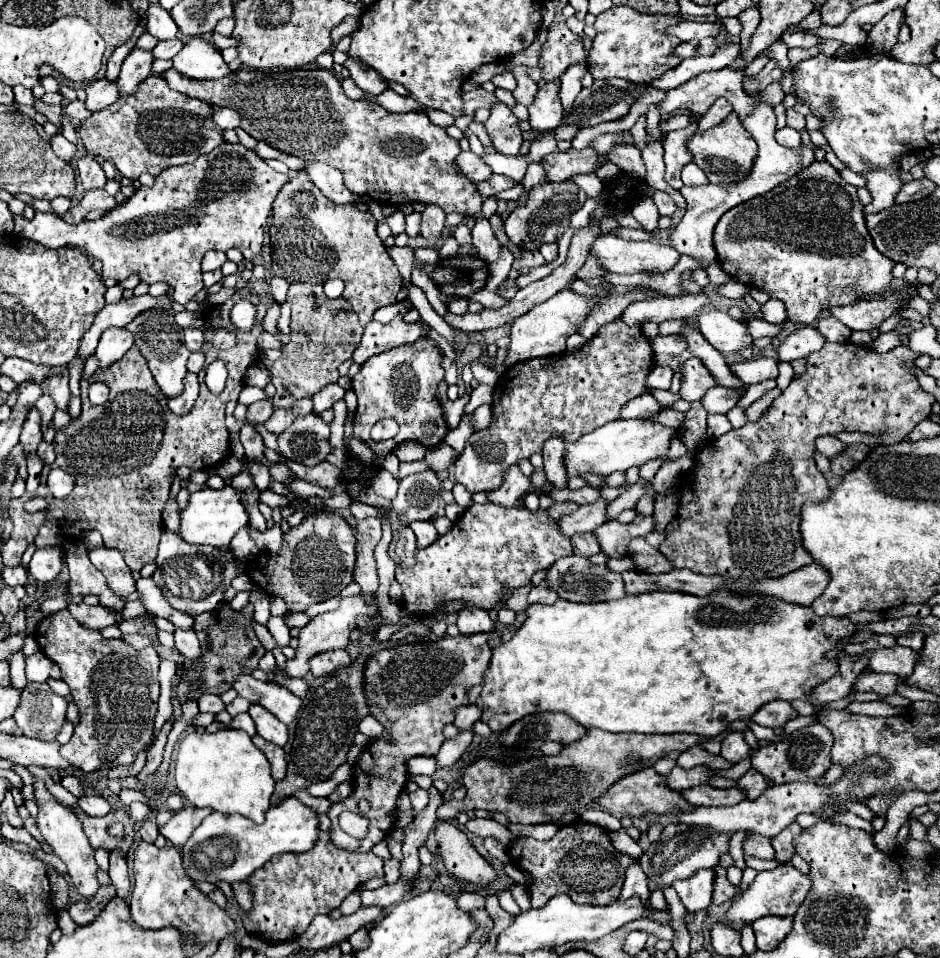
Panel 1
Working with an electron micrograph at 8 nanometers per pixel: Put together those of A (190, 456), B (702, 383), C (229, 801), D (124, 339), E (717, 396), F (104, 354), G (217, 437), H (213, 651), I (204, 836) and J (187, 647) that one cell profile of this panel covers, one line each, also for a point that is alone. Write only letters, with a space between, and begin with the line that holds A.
A G
B
C
D F
E
H
I
J

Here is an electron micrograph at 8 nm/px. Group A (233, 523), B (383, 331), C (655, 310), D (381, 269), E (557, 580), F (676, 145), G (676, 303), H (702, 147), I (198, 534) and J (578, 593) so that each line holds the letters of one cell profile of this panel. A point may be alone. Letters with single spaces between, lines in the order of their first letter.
A I
B
C G
D
E J
F
H

